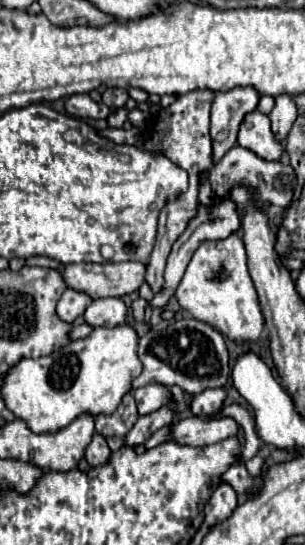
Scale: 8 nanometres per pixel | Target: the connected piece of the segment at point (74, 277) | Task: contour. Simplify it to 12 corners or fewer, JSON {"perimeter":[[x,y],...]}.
{"perimeter":[[139,262],[67,264],[67,288],[89,298],[127,296],[145,280]]}

